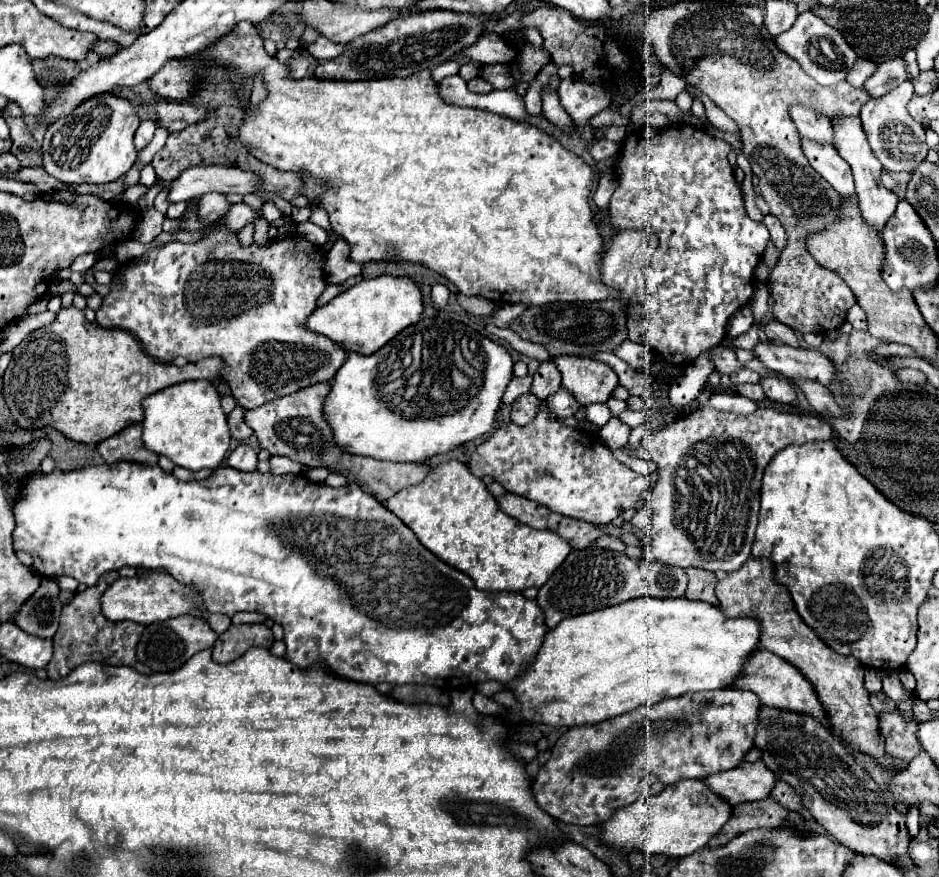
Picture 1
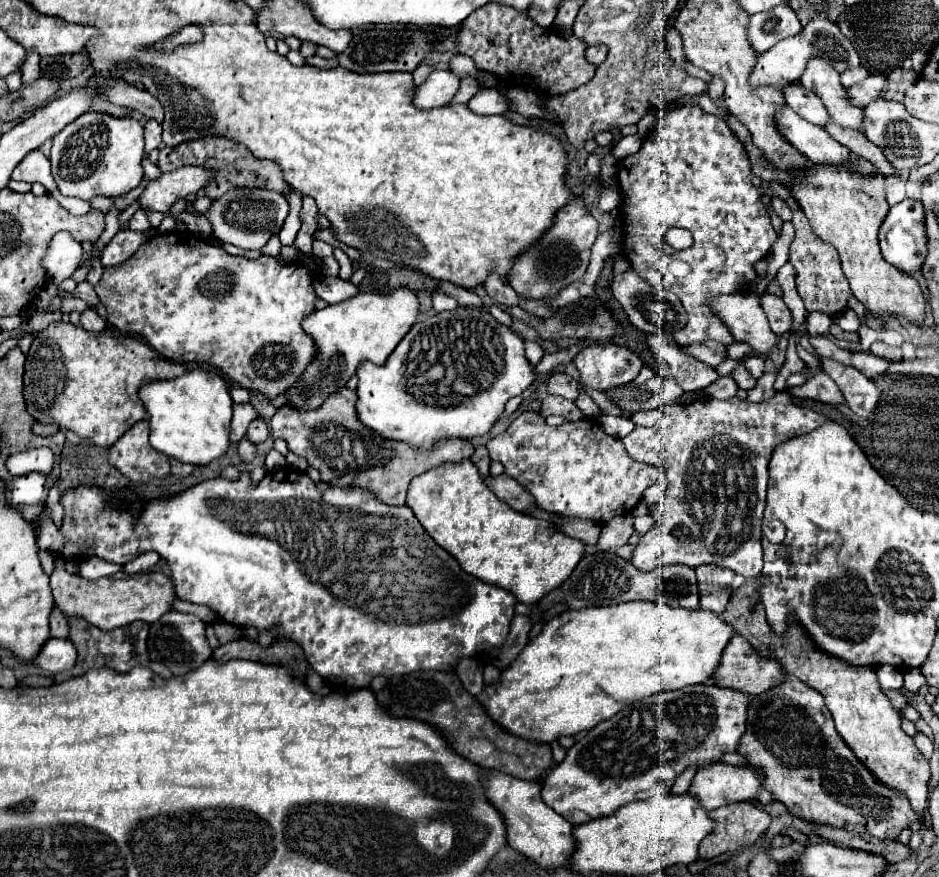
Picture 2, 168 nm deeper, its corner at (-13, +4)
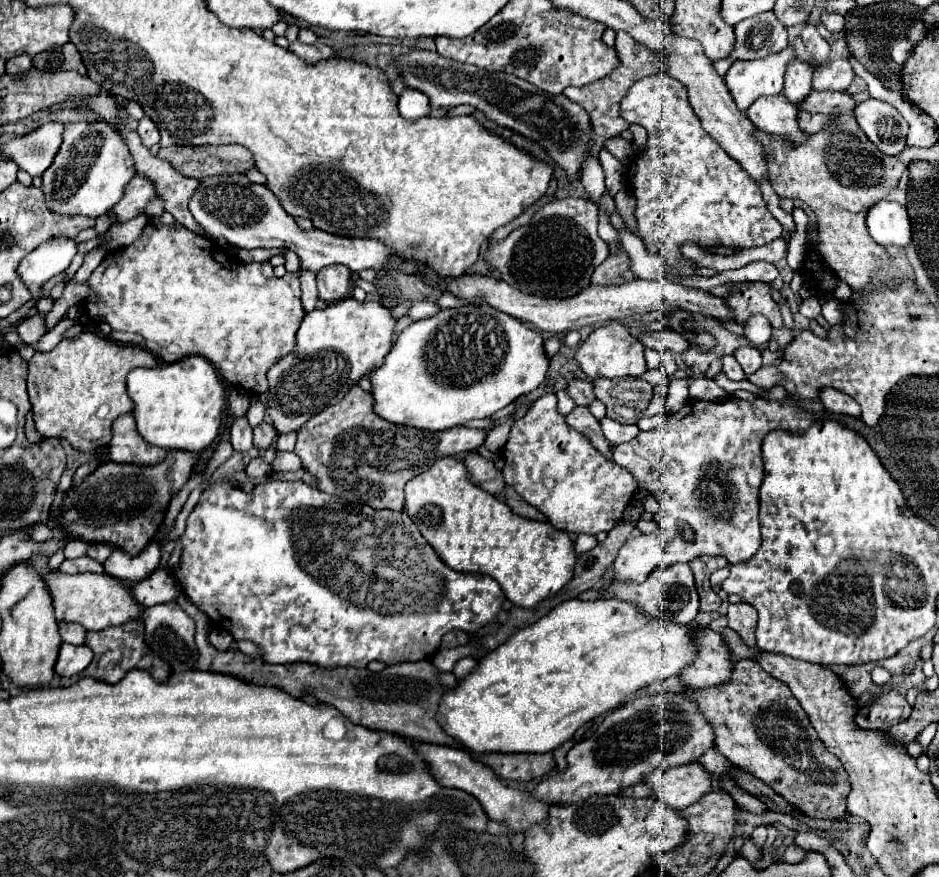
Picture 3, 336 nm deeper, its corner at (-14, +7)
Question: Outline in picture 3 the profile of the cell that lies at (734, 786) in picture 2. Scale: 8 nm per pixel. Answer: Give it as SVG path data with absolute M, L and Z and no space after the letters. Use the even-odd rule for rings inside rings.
M698 762L656 770L648 784L654 788L656 798L662 804L676 810L684 810L690 804L696 804L702 796L706 796L706 792L712 790L710 774Z

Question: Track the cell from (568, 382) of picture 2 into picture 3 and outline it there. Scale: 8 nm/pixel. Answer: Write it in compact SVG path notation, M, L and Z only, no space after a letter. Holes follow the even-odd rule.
M570 380L568 388L566 388L568 396L578 404L578 406L590 406L590 402L596 398L594 396L594 390L592 390L592 384L586 382L586 380Z

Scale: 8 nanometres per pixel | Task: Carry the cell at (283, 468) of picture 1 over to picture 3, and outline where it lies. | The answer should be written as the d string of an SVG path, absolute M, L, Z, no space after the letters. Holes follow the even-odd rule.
M350 296L330 302L324 310L308 312L296 334L296 350L268 372L268 416L278 434L298 430L312 416L340 402L372 368L378 368L392 350L394 326L396 318L390 308L378 302L358 302Z

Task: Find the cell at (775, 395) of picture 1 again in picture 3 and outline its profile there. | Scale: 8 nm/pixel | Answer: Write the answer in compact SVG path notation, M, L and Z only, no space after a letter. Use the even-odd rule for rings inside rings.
M824 388L824 390L820 392L820 400L822 400L824 408L830 410L830 412L850 414L850 416L860 416L860 406L858 406L850 396L846 396L846 394L840 392L840 390Z

